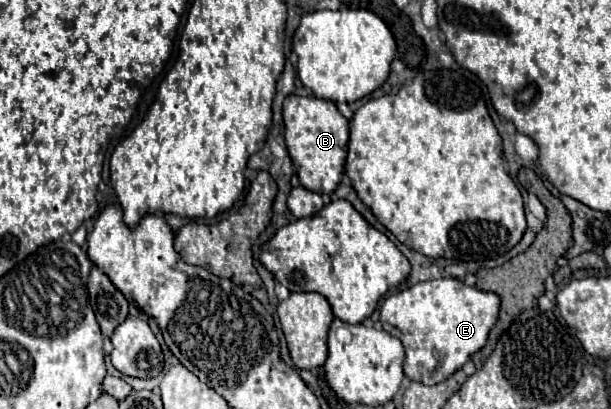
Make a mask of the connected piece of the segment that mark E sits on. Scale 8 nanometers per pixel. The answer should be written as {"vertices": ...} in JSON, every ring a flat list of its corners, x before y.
{"vertices":[[439,278,389,294,379,312,383,330,399,338,405,346,405,376,433,386,459,370,471,354,485,346,499,314,499,296,471,288,457,278]]}

